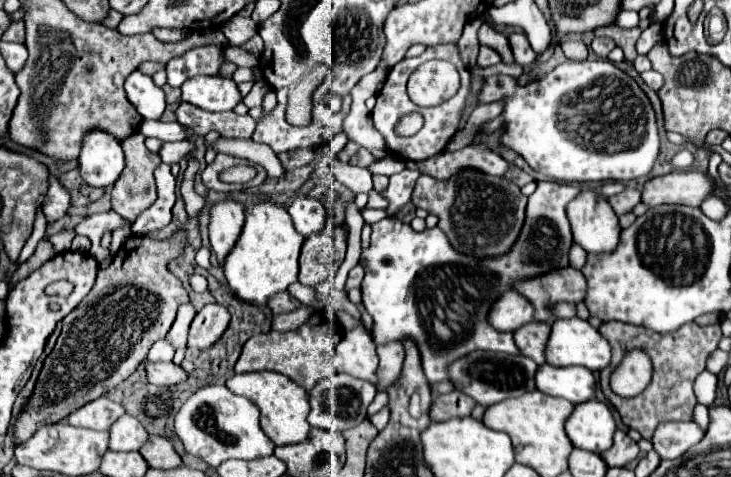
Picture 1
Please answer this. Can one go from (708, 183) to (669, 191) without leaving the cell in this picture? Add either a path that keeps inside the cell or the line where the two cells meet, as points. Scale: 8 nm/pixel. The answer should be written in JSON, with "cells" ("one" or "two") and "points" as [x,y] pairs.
{"cells":"one","points":[[688,183]]}

